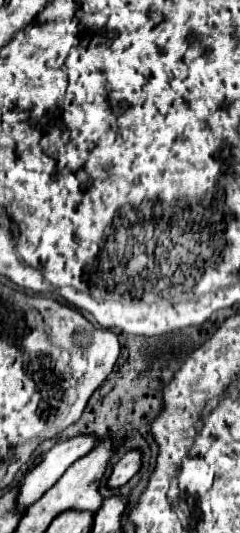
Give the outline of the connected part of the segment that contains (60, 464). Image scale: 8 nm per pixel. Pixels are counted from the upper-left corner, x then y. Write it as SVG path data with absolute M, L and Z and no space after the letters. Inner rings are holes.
M94 435L72 437L72 439L56 443L42 457L42 461L26 473L26 477L18 489L16 509L22 511L22 509L30 507L34 501L38 501L66 473L66 469L74 461L84 457L92 447L94 447Z

